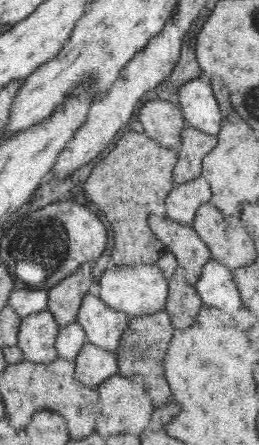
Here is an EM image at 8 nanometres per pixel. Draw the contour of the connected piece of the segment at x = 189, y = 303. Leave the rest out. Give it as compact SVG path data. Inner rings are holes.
M178 266L168 280L164 310L169 314L174 329L181 330L193 325L203 306L203 300L194 285L185 279L185 270Z

